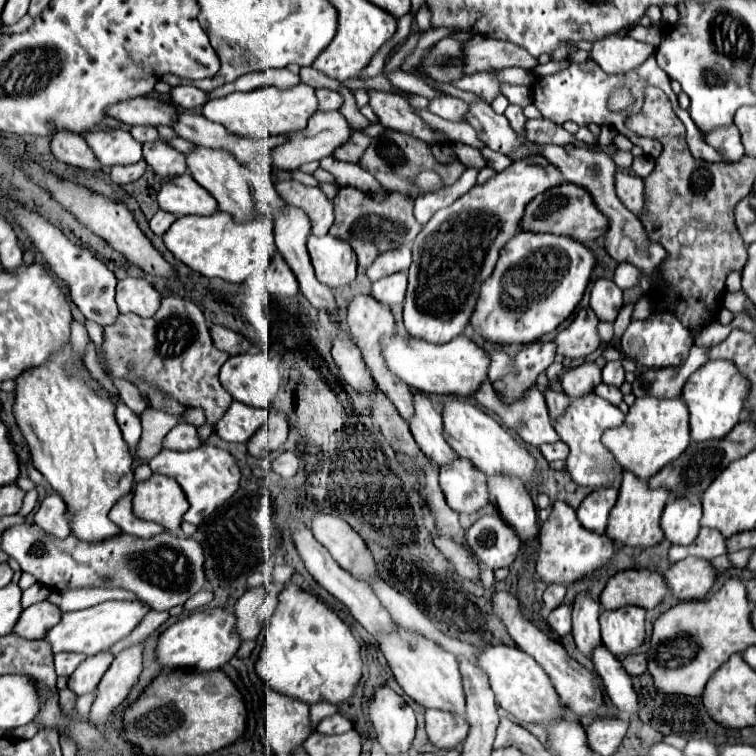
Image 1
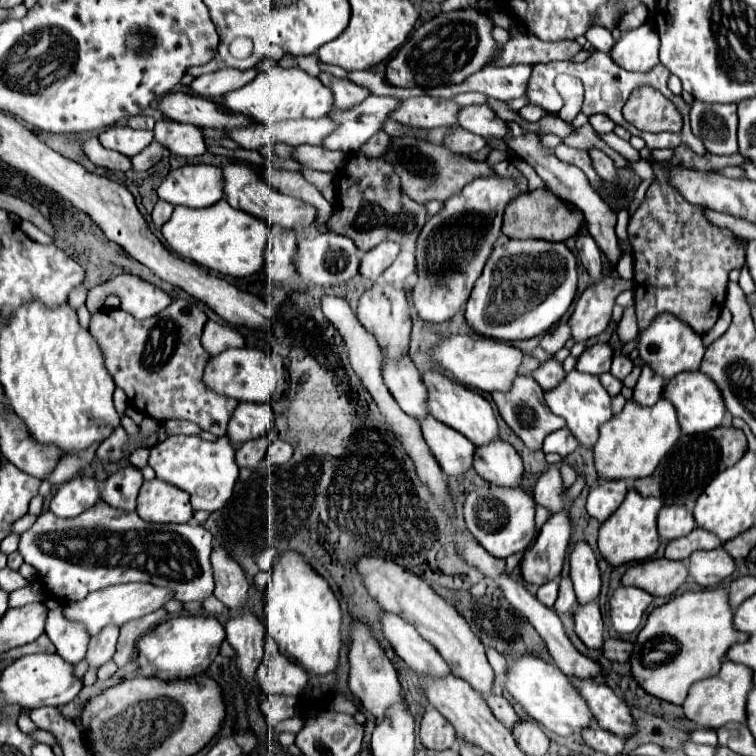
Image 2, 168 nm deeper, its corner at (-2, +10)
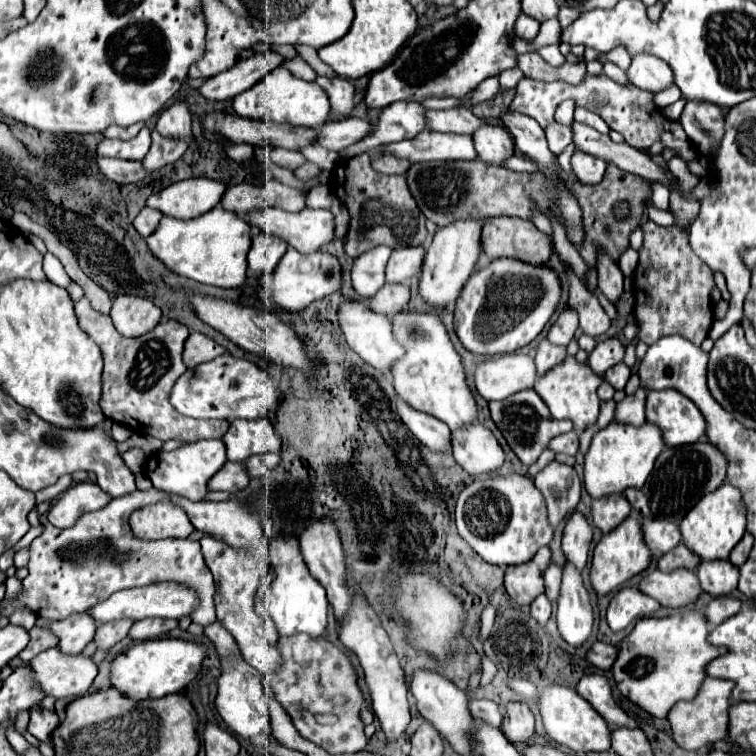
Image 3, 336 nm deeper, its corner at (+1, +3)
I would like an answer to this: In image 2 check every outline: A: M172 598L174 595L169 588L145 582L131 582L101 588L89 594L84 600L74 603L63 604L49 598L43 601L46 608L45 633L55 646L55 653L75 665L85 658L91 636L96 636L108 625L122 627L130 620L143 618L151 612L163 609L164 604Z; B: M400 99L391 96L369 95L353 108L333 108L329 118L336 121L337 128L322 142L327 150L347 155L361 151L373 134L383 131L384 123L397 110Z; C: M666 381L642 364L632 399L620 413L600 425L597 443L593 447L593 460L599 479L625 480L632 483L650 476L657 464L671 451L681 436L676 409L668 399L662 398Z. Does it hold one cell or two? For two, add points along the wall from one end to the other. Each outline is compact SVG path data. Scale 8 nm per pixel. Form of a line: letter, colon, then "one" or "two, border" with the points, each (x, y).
A: two, border (64, 604), (61, 609), (63, 613), (70, 619), (80, 622), (91, 635)
B: one
C: two, border (661, 397), (650, 406), (641, 405), (631, 400)

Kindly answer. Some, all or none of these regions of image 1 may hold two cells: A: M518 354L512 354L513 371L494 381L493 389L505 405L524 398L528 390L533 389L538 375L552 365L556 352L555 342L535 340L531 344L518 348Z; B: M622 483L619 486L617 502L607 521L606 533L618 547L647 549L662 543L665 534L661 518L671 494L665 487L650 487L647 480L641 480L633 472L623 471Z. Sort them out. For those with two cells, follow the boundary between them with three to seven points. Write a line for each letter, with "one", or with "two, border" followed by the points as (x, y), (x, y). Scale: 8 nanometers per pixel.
A: one
B: one

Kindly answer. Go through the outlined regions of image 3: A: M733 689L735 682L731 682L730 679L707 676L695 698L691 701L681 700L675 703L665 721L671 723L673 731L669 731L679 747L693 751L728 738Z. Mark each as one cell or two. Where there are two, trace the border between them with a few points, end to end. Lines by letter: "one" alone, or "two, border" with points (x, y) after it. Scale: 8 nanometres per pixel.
A: one

